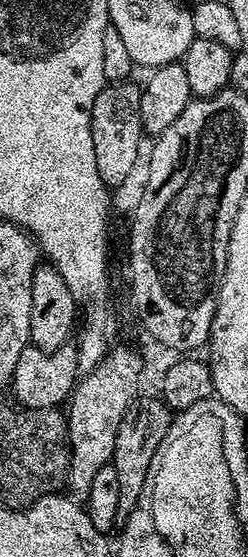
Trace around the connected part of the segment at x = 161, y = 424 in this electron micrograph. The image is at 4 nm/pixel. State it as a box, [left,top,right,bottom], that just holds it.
[110,397,173,515]

